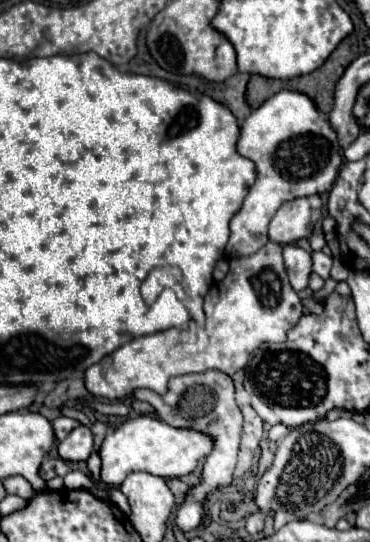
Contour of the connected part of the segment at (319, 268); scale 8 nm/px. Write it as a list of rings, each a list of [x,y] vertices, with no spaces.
[[[313,252],[313,272],[315,274],[319,274],[323,280],[327,280],[331,276],[331,266],[333,266],[331,256],[327,256],[323,252]]]

